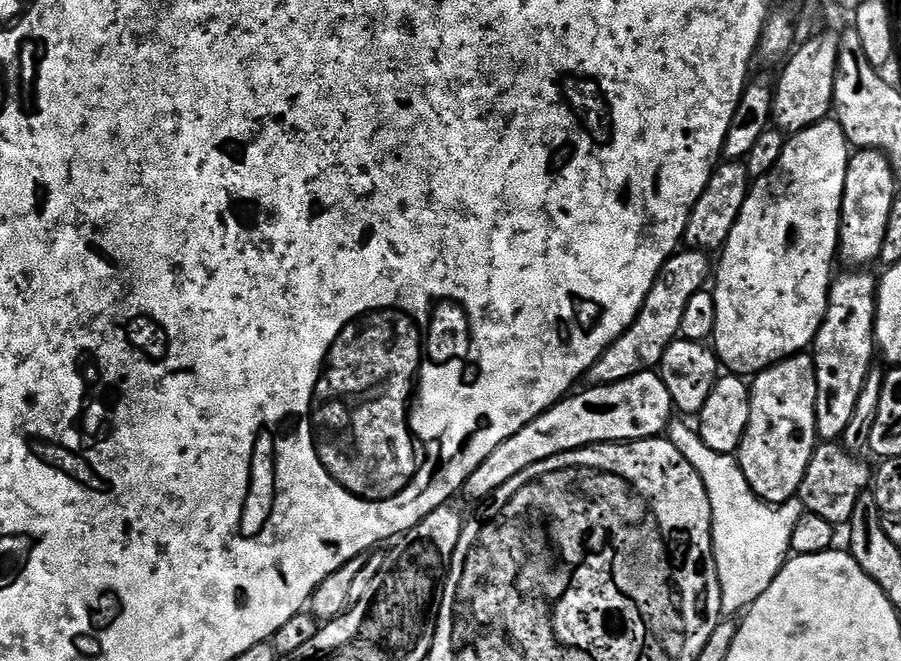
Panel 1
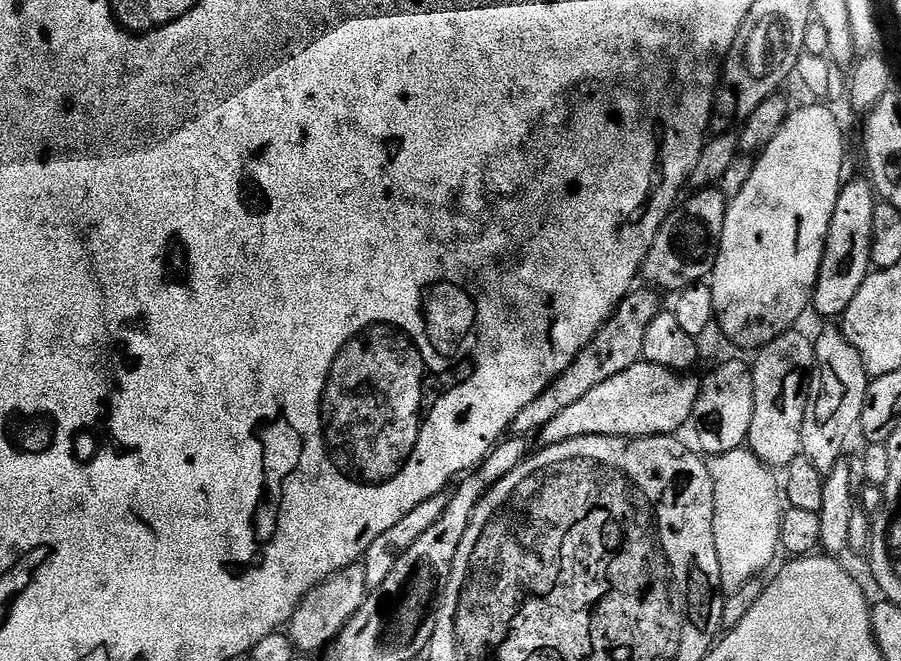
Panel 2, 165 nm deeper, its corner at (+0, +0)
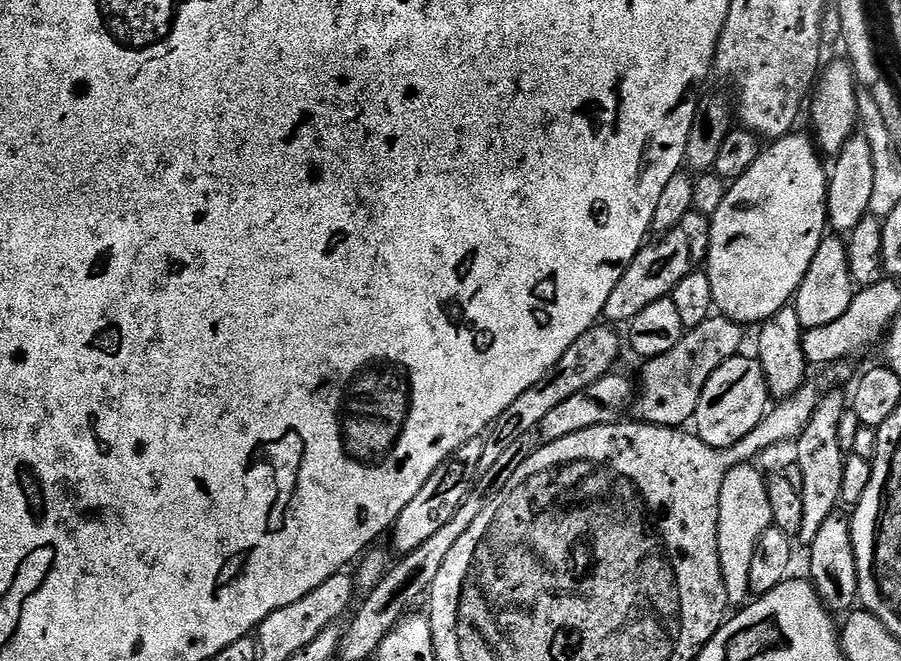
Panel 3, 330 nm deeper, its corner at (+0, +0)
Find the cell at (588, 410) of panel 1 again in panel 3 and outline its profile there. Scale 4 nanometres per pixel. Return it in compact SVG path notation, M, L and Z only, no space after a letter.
M713 314L697 328L689 328L670 350L661 356L653 356L638 376L638 391L634 396L634 412L646 424L663 428L678 428L687 425L698 410L699 398L714 374L723 363L735 357L744 344L745 329L725 316Z

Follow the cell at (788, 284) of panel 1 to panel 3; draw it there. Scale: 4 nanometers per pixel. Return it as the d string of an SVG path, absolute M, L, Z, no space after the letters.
M789 134L781 140L769 143L760 157L742 174L742 178L731 181L722 206L710 218L710 250L706 271L710 278L710 290L715 311L727 320L741 326L759 326L769 320L778 310L793 303L806 270L818 246L826 235L828 222L828 174L825 161L815 143L804 136Z

